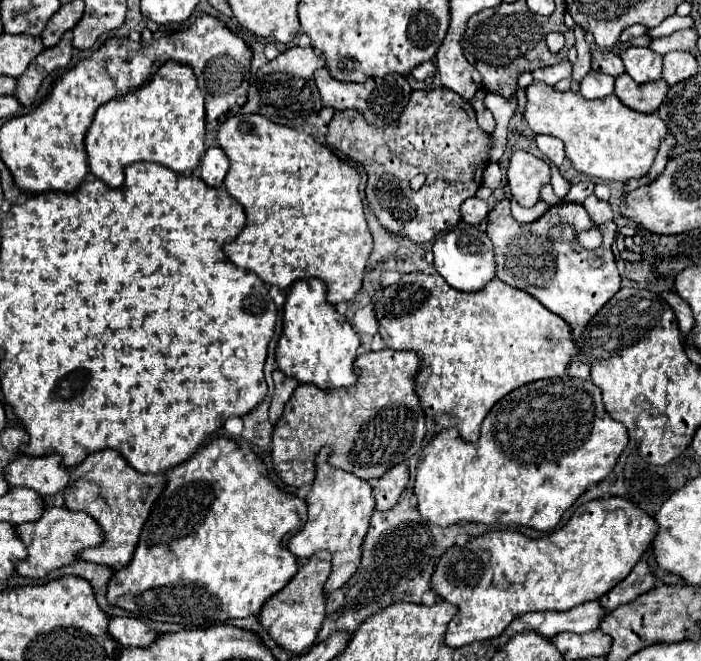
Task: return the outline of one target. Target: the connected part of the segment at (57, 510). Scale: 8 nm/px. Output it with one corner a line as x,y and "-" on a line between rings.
46,507
42,519
18,525
18,535
26,543
30,555
26,561
18,563
16,571
22,577
34,577
34,579
46,577
58,567
76,563
80,559
80,551
88,547
98,547
104,541
102,527
88,513
76,513
66,507

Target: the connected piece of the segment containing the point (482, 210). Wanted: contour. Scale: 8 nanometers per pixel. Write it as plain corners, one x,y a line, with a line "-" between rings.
470,197
462,203
462,219
470,225
478,225
484,217
488,215
488,203
478,199
478,197

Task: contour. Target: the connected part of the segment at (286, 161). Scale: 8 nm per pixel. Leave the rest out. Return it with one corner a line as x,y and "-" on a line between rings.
262,115
228,117
218,129
218,145
230,159
224,187
242,203
248,217
246,229
224,247
226,257
240,269
252,271
264,283
280,289
288,289
298,279
318,277
328,285
330,305
354,299
362,287
366,261
372,253
372,235
358,193
360,173
326,145
318,145
310,135
276,125

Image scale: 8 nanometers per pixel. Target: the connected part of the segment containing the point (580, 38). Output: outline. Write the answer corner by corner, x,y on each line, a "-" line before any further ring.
575,25
574,34
576,38
576,49
578,49
578,59
574,63
574,71
572,71
572,79
582,81
588,71
590,71
590,47
584,41
585,32
579,25

